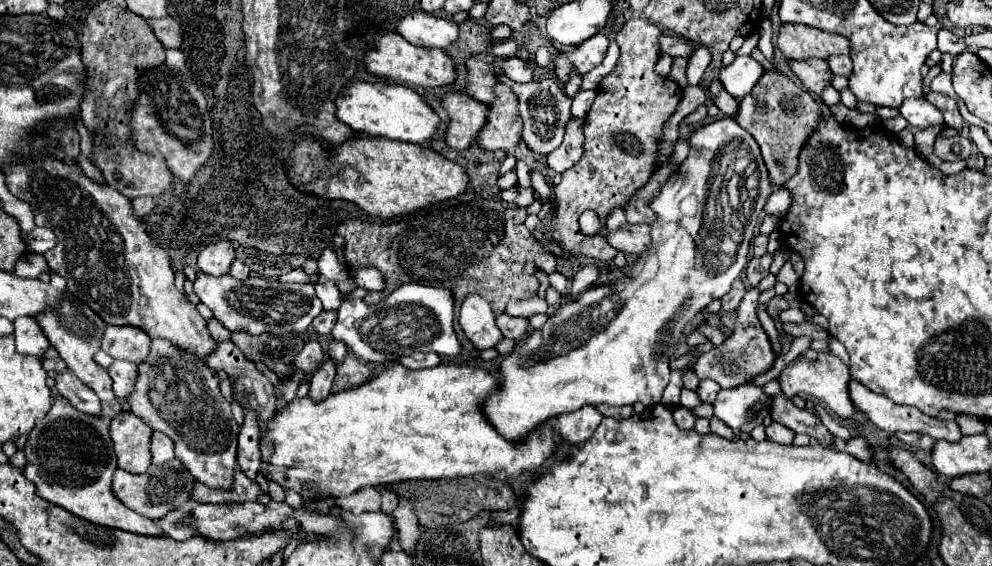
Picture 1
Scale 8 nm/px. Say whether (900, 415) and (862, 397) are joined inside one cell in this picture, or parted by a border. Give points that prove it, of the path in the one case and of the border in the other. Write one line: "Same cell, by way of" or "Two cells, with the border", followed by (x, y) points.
Same cell, by way of (894, 412)

